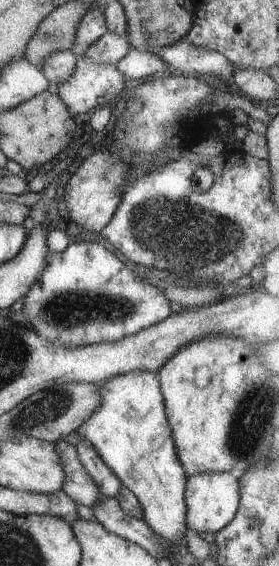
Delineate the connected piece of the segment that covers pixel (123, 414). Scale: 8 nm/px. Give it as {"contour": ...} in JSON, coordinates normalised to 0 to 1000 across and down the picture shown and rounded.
{"contour":[[[487,655],[394,666],[351,682],[358,716],[287,753],[262,776],[308,779],[491,878],[513,912],[548,943],[599,961],[667,954],[663,862],[674,841],[642,814],[602,749],[588,701],[563,661]]]}

